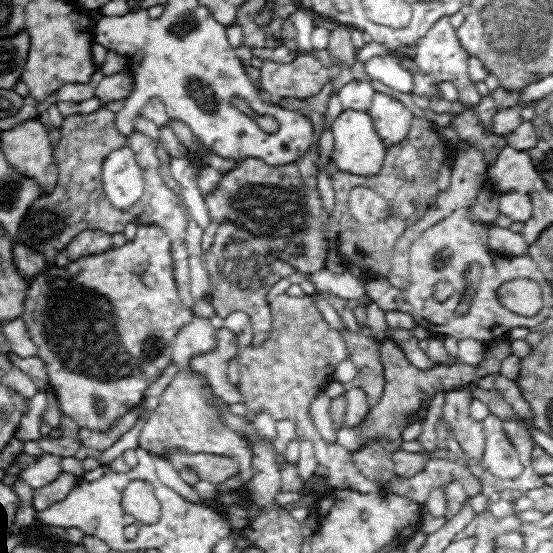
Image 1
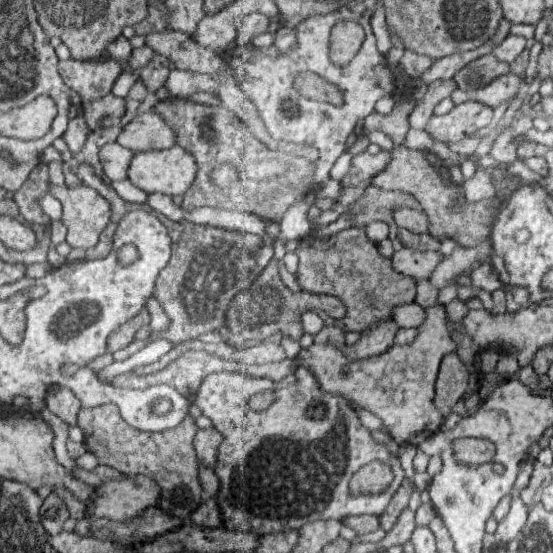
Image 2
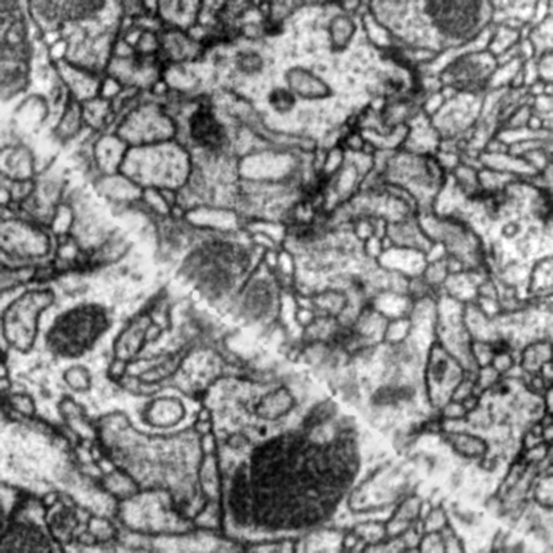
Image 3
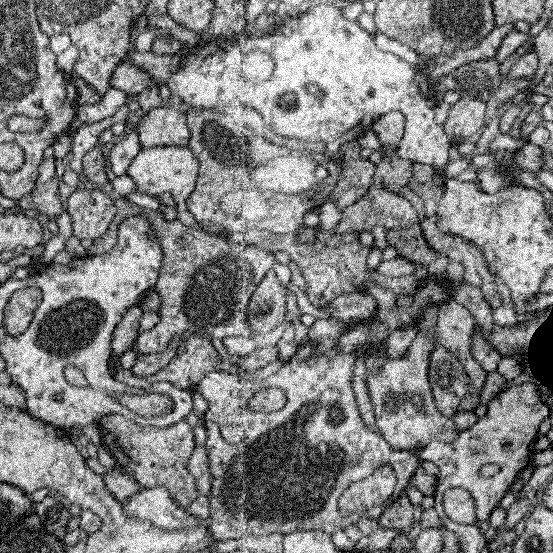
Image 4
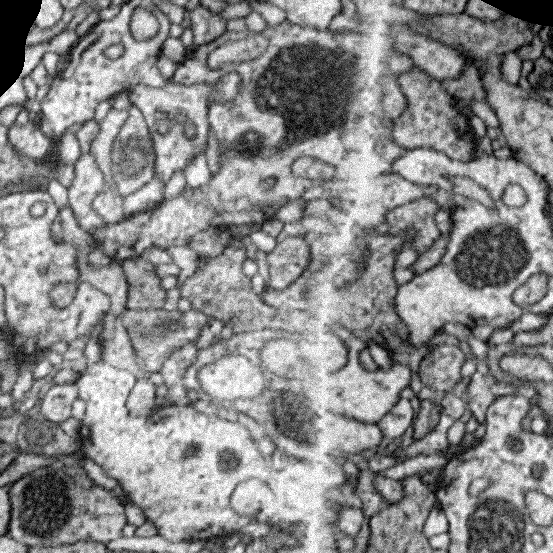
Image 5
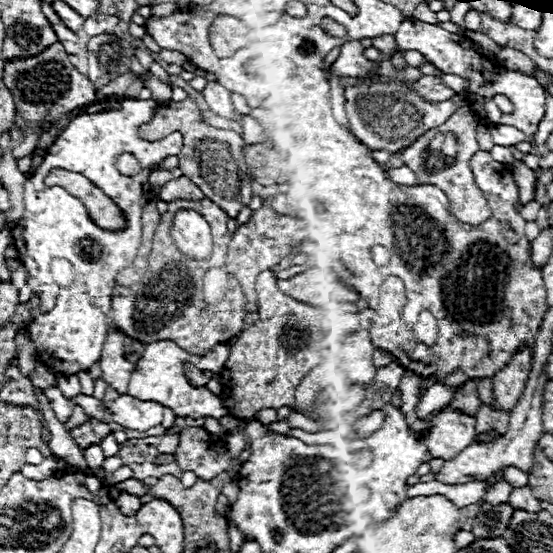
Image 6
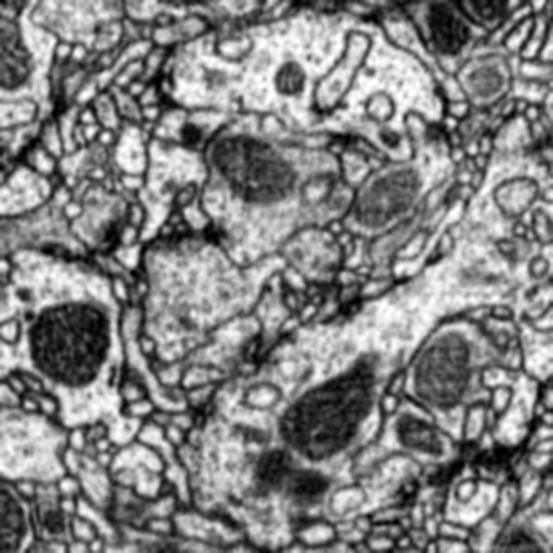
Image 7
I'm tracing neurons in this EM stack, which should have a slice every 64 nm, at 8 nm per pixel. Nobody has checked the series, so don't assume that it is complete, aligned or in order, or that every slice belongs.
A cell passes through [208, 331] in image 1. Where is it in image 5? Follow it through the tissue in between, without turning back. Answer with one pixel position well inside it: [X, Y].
[187, 106]

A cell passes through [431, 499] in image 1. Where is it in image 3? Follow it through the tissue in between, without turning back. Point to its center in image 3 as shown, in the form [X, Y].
[539, 159]

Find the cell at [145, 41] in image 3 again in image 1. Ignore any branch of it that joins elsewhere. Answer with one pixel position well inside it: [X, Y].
[439, 55]

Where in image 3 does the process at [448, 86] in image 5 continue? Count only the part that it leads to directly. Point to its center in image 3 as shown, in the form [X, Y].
[120, 485]

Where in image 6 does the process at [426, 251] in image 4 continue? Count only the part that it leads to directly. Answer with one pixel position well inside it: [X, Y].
[264, 163]

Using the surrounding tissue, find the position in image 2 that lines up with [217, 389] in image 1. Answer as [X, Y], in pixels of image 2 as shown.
[375, 357]

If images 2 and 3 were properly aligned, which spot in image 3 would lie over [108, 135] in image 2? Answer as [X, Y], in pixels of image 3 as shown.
[101, 130]

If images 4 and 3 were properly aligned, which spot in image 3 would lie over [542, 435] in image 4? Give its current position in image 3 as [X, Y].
[535, 429]

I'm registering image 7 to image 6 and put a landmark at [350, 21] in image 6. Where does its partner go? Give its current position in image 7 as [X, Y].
[533, 322]

